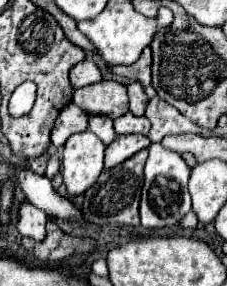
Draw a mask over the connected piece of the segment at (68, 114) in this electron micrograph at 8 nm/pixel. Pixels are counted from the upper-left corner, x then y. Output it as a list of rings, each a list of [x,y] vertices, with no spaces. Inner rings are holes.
[[[70,103],[68,107],[62,109],[62,113],[58,115],[54,127],[52,127],[52,143],[56,147],[64,145],[66,139],[74,133],[80,133],[80,131],[86,131],[88,129],[88,113],[82,111],[80,107],[76,107],[74,103]]]

